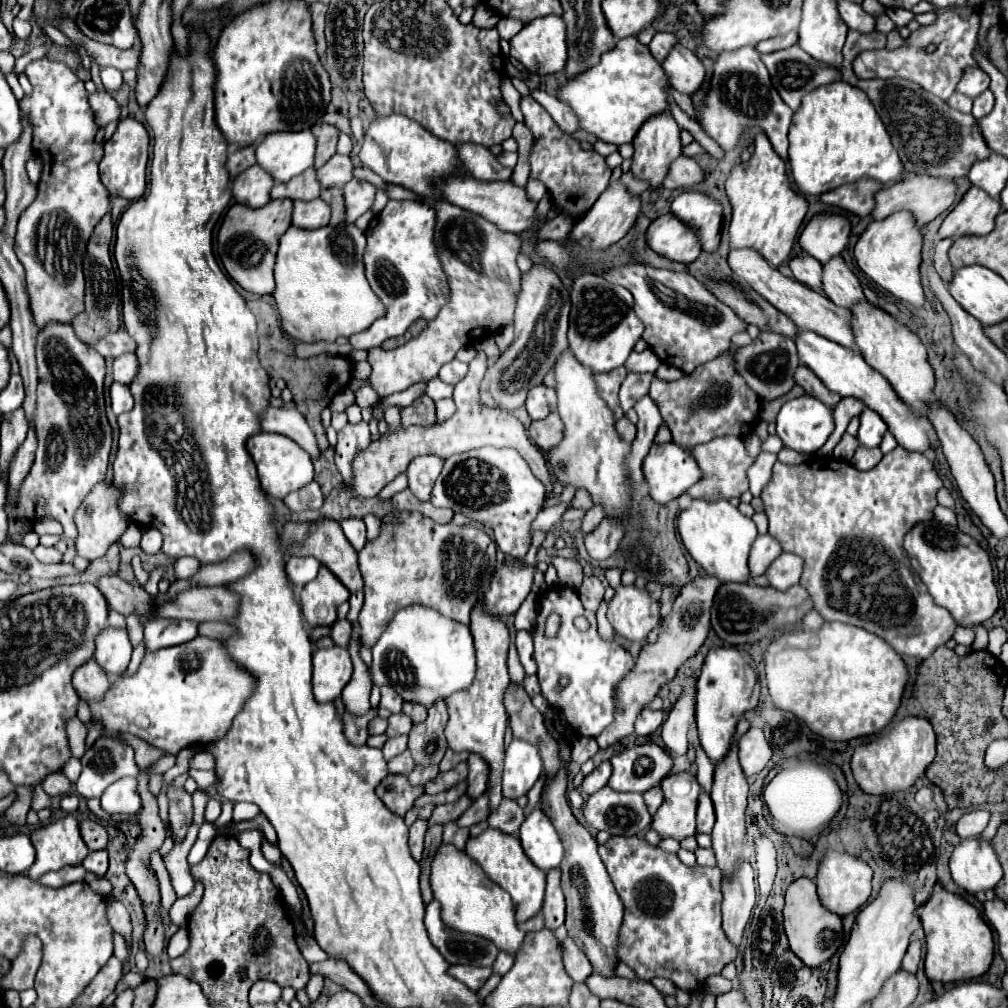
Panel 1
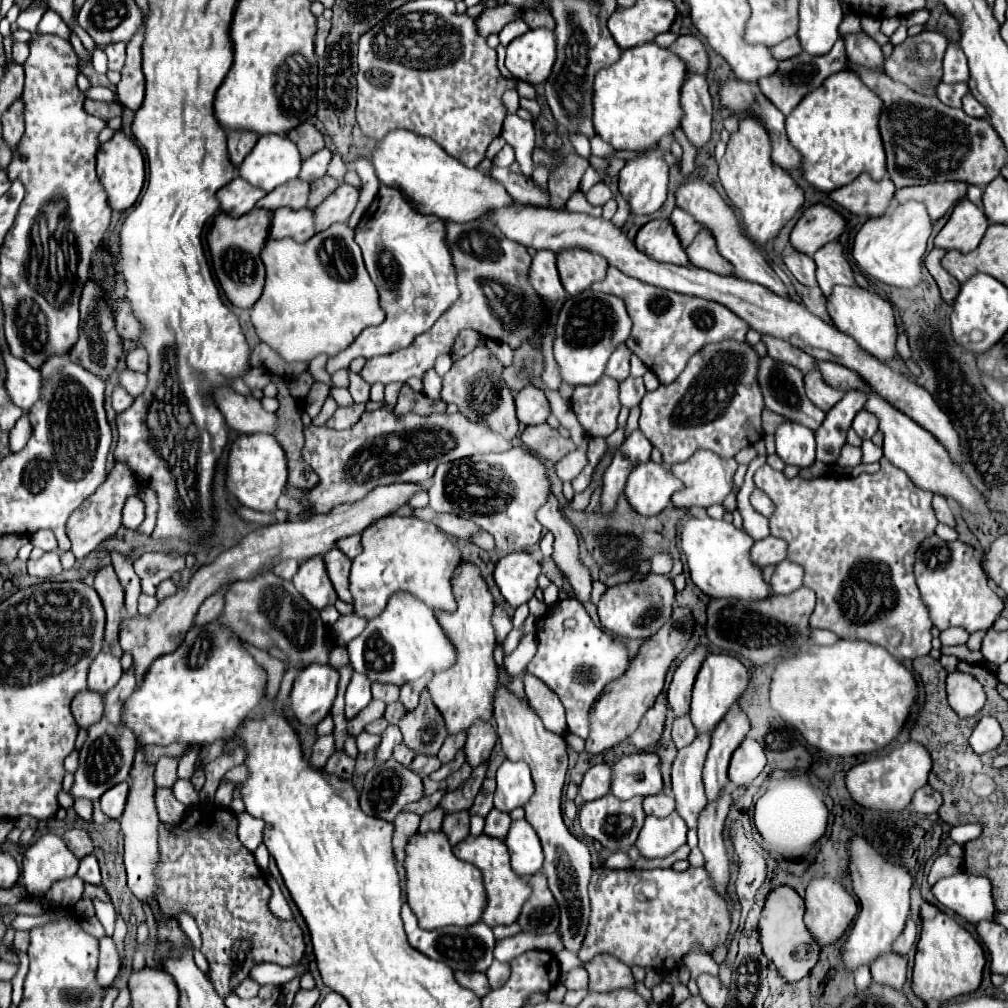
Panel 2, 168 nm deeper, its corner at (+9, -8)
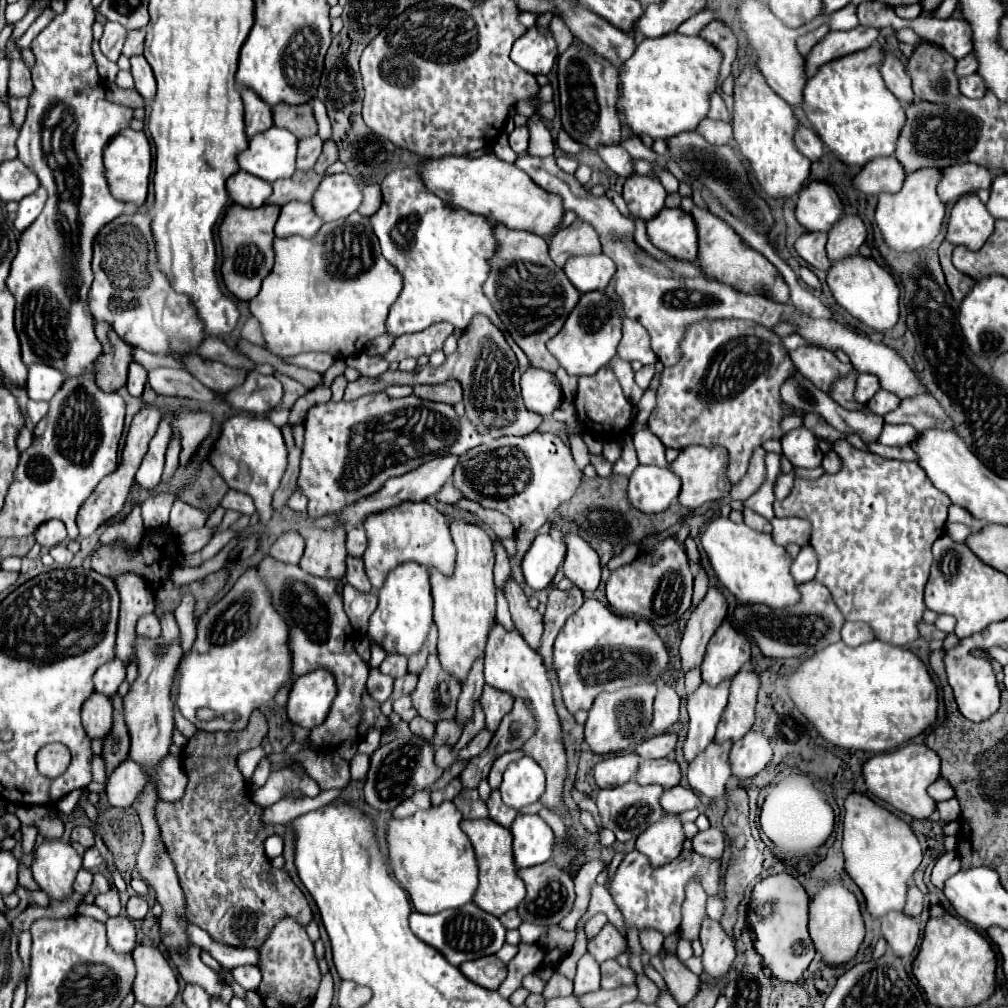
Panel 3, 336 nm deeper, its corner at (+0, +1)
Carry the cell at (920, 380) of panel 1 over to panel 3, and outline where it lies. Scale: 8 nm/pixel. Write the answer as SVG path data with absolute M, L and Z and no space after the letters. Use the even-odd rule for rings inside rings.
M856 255L856 259L840 259L840 263L832 263L828 269L828 287L834 299L864 325L874 327L878 331L892 329L898 321L898 285L894 277L880 267L872 257Z

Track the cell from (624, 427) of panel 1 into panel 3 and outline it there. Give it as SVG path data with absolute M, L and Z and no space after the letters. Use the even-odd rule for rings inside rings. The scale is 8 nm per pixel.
M648 388L644 392L640 402L634 408L634 421L640 424L646 424L654 407L656 407L656 391Z

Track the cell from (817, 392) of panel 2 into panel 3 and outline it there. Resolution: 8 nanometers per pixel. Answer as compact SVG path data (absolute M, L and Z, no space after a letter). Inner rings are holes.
M852 371L846 377L836 381L836 385L832 389L832 399L836 403L840 403L844 409L866 409L866 405L856 403L854 389L856 389L856 371Z

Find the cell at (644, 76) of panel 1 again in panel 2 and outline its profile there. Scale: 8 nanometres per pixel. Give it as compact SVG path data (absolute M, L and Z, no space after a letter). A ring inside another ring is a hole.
M641 44L629 50L621 52L621 58L601 68L593 82L593 128L595 134L601 136L607 144L611 144L615 150L645 150L655 140L659 142L663 136L669 136L681 122L681 106L679 106L679 90L685 80L687 66L671 54L667 48L659 48L655 44Z

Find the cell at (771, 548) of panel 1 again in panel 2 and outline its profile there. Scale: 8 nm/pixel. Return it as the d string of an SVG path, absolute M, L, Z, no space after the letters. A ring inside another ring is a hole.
M767 536L765 540L755 542L751 548L751 562L757 568L779 564L785 558L787 558L787 544L773 536Z

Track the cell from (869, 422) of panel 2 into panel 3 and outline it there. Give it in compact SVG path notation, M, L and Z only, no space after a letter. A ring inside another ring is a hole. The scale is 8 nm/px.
M876 391L876 395L868 401L868 409L876 415L886 415L890 411L894 411L896 407L900 405L900 397L898 395L892 395L890 391Z

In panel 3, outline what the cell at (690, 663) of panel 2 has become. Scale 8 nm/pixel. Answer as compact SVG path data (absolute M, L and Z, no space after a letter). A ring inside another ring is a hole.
M710 587L704 599L692 609L680 643L684 673L688 673L692 667L702 665L706 645L712 633L716 631L716 627L726 617L726 611L728 611L728 603L716 587Z

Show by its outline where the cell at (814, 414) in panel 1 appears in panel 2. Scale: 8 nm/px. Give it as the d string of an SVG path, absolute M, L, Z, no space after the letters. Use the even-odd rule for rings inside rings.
M783 422L775 432L777 454L785 464L807 468L815 462L815 432L797 422Z

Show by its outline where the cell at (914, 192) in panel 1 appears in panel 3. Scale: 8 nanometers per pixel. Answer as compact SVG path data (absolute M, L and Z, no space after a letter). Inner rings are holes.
M974 163L948 167L944 169L944 177L938 183L938 195L944 203L956 201L958 197L976 193L978 189L990 189L992 179L994 177L986 167L980 167Z

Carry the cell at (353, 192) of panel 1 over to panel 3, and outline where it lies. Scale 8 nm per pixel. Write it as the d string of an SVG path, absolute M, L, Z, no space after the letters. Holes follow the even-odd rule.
M336 173L322 179L312 205L322 221L338 221L354 213L362 203L362 191L348 173Z

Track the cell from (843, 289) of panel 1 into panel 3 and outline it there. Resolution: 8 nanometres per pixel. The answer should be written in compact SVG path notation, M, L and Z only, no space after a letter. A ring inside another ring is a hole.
M844 215L832 231L828 231L828 243L826 251L830 261L838 261L846 255L856 255L858 247L866 239L866 225L858 215Z

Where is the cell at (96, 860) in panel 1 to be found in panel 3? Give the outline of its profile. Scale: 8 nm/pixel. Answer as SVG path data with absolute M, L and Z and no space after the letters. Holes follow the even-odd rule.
M90 847L84 853L84 869L92 869L92 867L98 867L98 865L102 865L102 855L96 847Z

